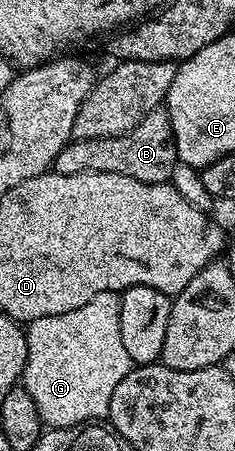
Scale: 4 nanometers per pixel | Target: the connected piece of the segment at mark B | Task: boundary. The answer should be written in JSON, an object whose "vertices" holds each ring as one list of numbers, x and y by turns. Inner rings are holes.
{"vertices":[[164,107,151,110,127,134,98,140,70,140,55,158,52,171,59,174,83,174,84,172,110,172,123,174,148,184,163,184,172,177,173,168,179,163,169,113]]}

